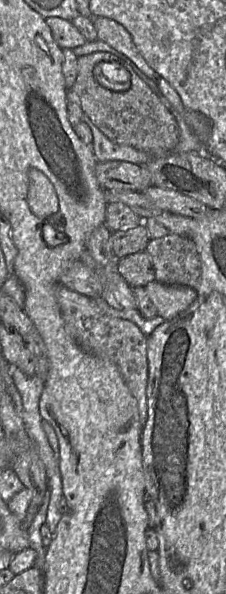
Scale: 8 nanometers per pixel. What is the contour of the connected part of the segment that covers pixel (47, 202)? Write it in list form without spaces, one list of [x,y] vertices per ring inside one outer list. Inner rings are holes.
[[[31,168],[28,180],[27,203],[31,212],[41,219],[47,219],[58,212],[58,198],[49,179],[40,170]]]

